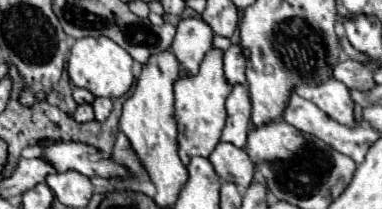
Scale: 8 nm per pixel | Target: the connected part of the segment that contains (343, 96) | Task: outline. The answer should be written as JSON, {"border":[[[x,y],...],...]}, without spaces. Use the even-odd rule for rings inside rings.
{"border":[[[326,79],[320,85],[312,87],[312,85],[298,85],[294,87],[294,91],[316,103],[326,115],[330,115],[332,119],[336,119],[342,125],[354,127],[354,103],[350,99],[348,87],[336,79]]]}

